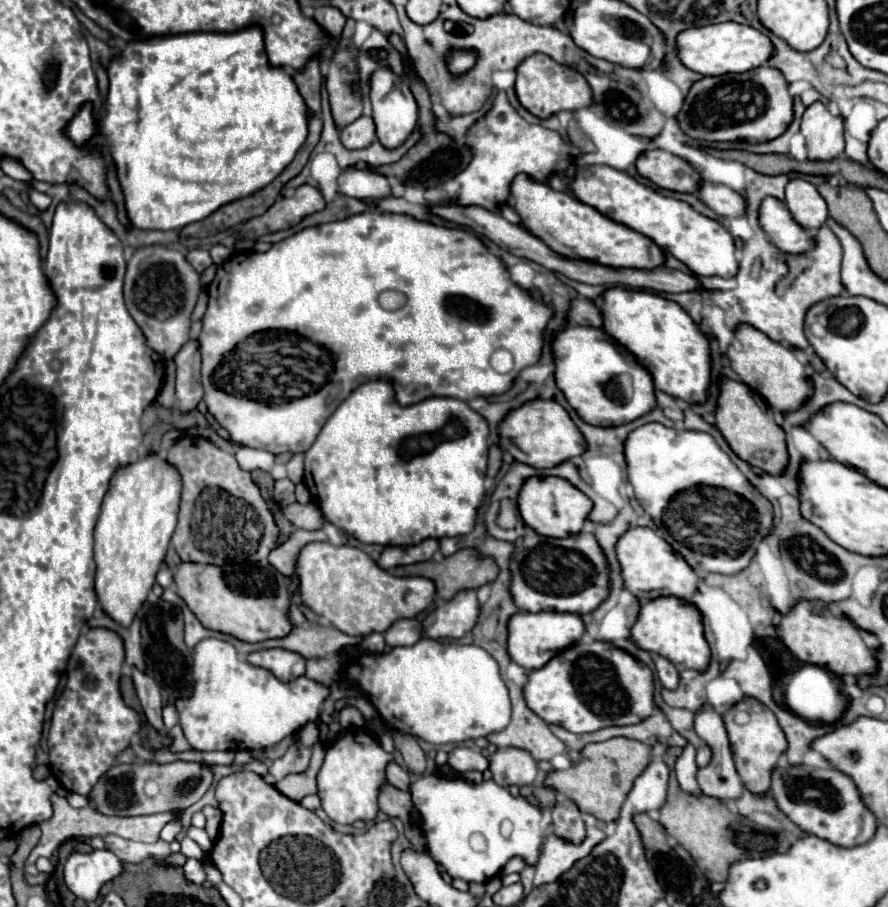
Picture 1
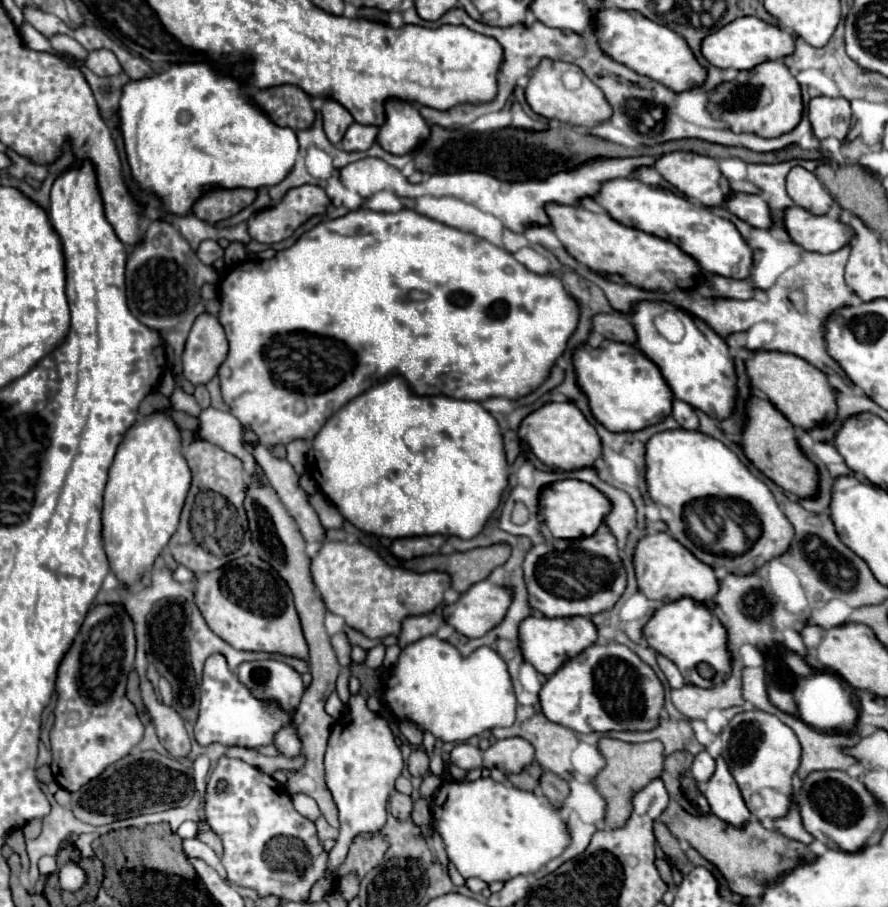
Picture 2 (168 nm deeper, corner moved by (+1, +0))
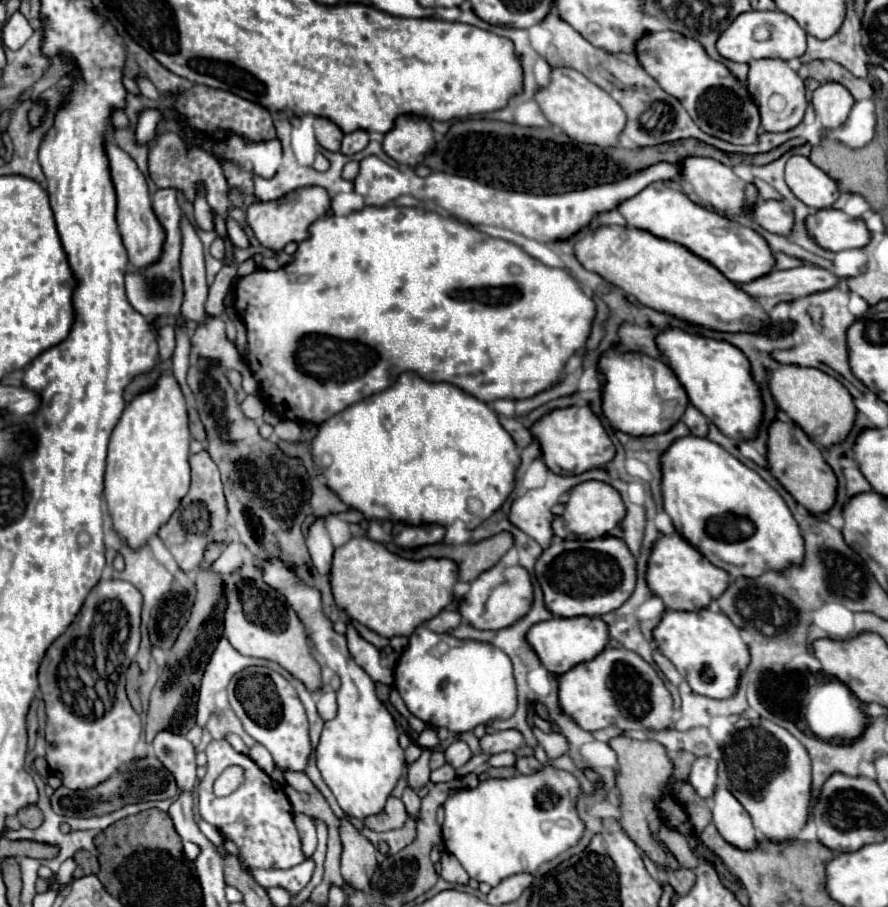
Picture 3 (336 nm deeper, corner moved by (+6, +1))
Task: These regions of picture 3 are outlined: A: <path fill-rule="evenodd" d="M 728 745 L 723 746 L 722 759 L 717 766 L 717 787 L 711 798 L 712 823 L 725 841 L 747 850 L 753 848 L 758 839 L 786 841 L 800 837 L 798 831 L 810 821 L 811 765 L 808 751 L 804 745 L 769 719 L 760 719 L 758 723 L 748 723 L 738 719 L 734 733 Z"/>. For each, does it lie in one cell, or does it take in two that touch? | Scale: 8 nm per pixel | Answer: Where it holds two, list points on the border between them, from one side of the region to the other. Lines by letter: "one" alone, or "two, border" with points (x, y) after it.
A: two, border (717, 784), (720, 783), (741, 804), (747, 812), (758, 838)

